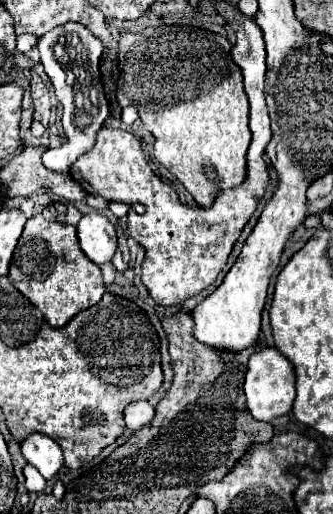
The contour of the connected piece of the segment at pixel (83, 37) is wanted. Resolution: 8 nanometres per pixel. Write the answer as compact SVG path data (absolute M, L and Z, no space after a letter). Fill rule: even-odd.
M68 21L66 25L56 27L54 31L40 37L38 43L40 61L44 65L46 75L50 77L56 97L64 107L62 125L68 137L60 149L48 149L44 155L44 165L50 171L66 173L78 155L84 155L94 145L94 133L102 127L104 119L108 117L108 101L104 97L104 87L100 83L100 55L102 55L102 41L90 35L86 27L80 23Z

